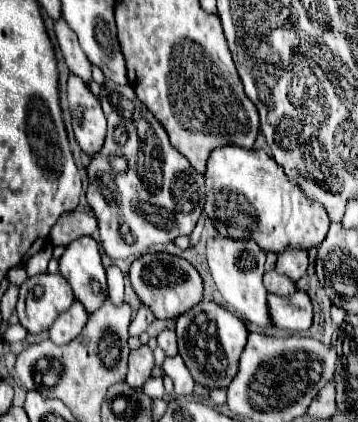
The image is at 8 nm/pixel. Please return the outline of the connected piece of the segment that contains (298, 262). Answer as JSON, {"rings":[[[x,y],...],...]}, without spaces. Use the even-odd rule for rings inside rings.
{"rings":[[[288,248],[282,254],[278,254],[276,272],[286,274],[296,282],[300,276],[304,276],[306,266],[308,266],[308,252],[304,248]]]}

